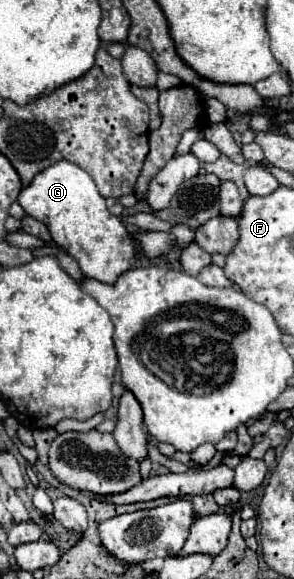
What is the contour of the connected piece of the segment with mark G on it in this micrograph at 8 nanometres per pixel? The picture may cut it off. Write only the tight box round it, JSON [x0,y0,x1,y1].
[17,161,137,285]

